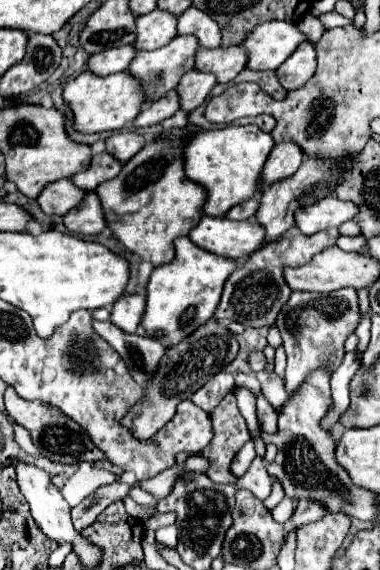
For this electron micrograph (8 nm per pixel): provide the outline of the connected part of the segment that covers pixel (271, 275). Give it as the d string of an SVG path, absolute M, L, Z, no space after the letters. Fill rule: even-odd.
M290 228L280 236L280 240L274 240L260 248L256 254L252 254L248 260L244 260L226 280L222 300L214 312L216 320L234 318L236 322L252 328L270 328L276 322L278 312L288 302L288 296L292 290L288 288L284 280L284 266L304 266L314 254L328 246L336 246L340 232L336 228L316 232L312 236L302 234L298 228Z

